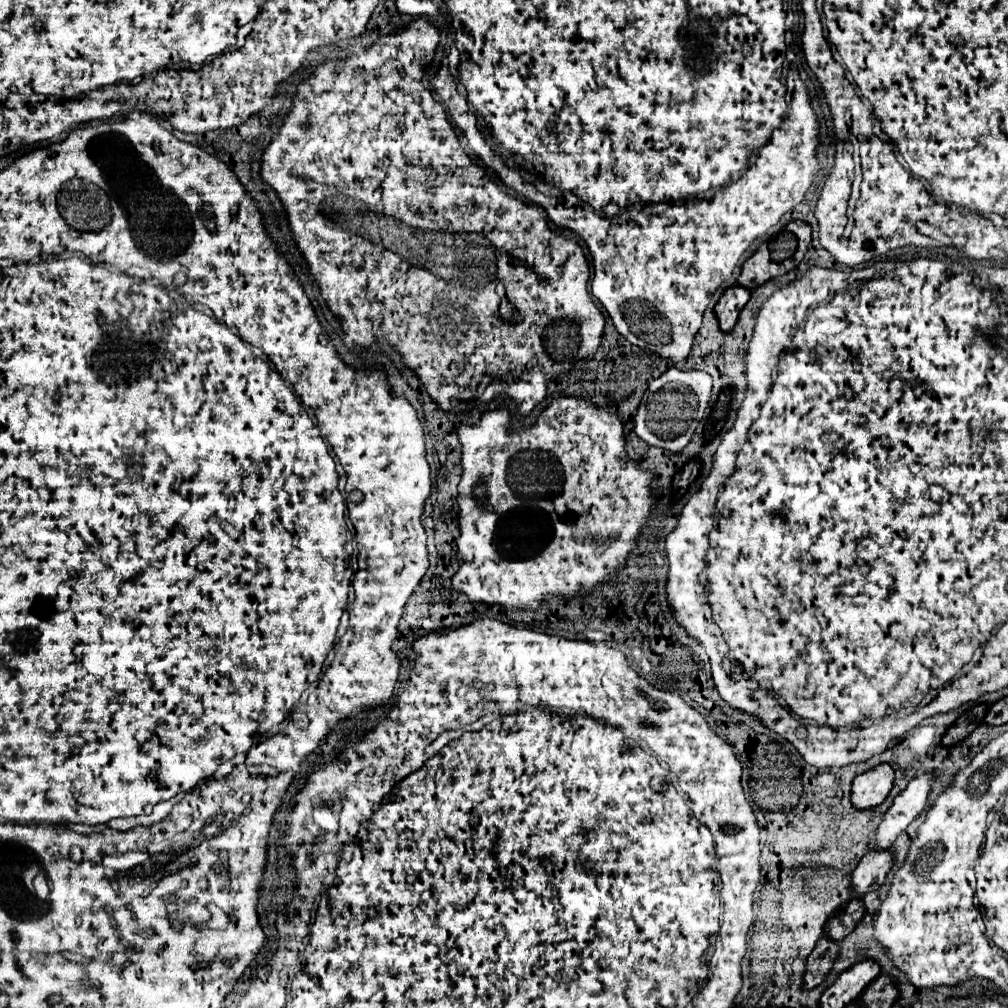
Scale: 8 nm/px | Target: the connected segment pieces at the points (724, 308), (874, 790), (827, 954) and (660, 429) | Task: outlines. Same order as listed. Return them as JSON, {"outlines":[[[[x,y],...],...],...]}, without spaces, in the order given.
{"outlines":[[[[730,286],[722,294],[722,298],[718,300],[718,304],[714,308],[722,332],[730,332],[736,326],[738,314],[744,308],[744,304],[748,302],[748,298],[750,298],[750,292],[742,286]]],[[[880,764],[860,776],[852,782],[852,794],[850,802],[856,810],[870,810],[882,804],[892,790],[894,782],[894,770],[888,764]]],[[[822,938],[806,960],[806,974],[804,974],[802,988],[812,990],[818,984],[822,984],[826,980],[828,972],[832,970],[836,956],[838,956],[838,944],[828,938]]],[[[670,368],[660,378],[656,378],[644,392],[640,400],[640,408],[634,416],[634,432],[640,440],[650,446],[658,446],[662,450],[680,452],[692,438],[694,428],[698,426],[704,410],[708,408],[712,390],[712,376],[702,370],[682,372]]]]}

